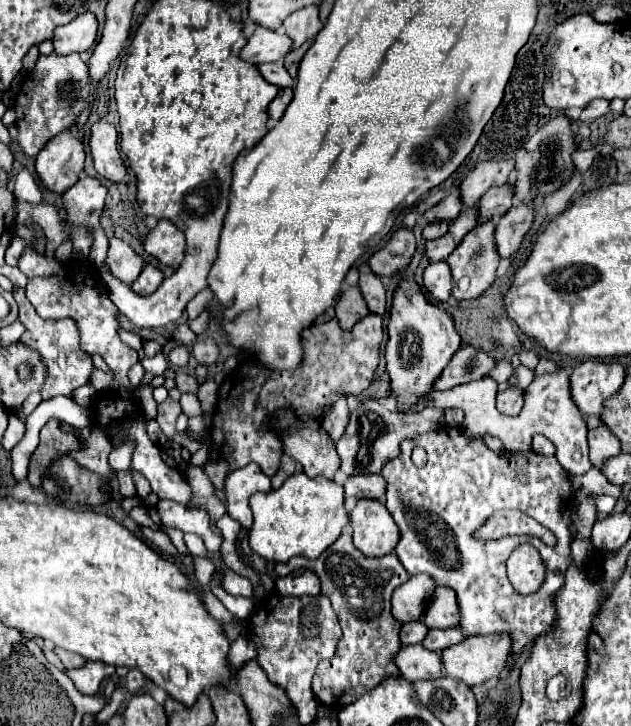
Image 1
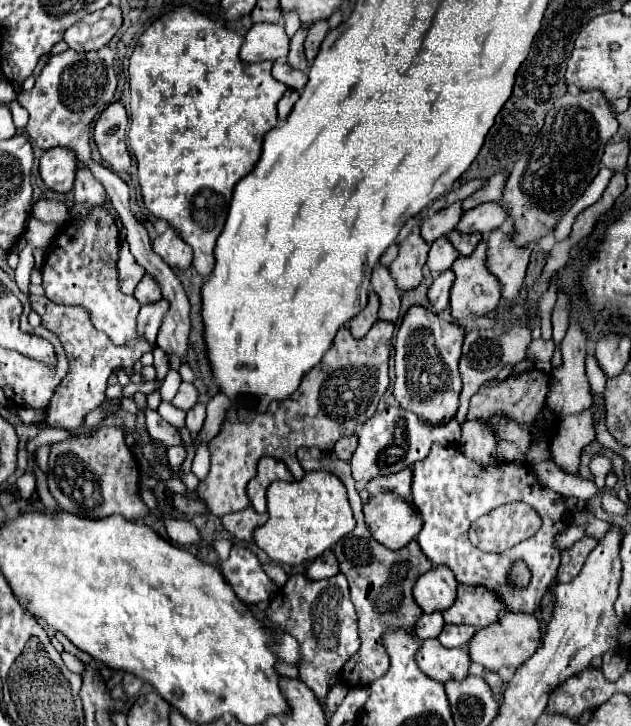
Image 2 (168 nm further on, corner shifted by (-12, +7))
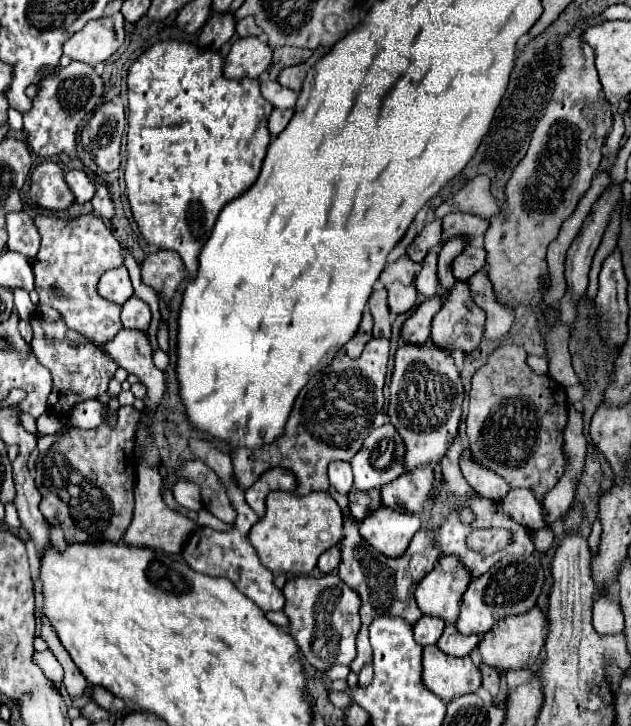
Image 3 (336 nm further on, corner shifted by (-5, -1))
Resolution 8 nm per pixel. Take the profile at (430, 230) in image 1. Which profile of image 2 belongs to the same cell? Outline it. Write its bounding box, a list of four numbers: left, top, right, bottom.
[448,232,482,256]

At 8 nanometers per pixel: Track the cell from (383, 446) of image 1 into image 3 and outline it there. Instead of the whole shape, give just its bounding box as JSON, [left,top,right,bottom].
[351,424,405,490]

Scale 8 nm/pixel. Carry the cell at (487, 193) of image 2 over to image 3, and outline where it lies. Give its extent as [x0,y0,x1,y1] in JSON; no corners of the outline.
[443,214,489,242]

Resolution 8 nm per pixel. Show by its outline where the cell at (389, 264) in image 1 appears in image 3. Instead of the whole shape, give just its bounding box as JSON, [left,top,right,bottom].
[381,256,421,314]

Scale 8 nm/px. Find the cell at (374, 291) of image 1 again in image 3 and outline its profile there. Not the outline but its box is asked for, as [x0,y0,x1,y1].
[369,288,391,336]

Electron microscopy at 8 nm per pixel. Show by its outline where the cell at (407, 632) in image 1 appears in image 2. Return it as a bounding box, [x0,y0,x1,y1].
[414,612,444,640]

